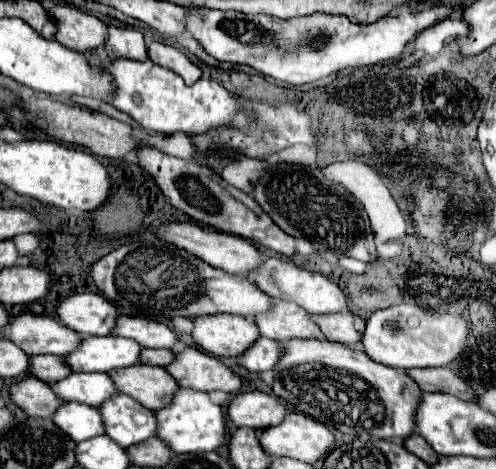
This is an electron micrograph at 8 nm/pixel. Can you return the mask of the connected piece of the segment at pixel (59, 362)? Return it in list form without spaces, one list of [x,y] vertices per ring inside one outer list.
[[[42,354],[42,356],[32,356],[30,360],[32,360],[30,374],[36,374],[40,380],[44,380],[48,384],[64,380],[66,376],[72,374],[72,368],[66,364],[66,358]]]

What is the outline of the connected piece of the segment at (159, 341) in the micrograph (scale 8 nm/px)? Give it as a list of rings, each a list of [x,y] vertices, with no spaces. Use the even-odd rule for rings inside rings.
[[[124,314],[120,316],[120,324],[112,334],[132,338],[144,344],[144,348],[172,348],[178,340],[178,334],[162,322],[140,316],[124,316]]]

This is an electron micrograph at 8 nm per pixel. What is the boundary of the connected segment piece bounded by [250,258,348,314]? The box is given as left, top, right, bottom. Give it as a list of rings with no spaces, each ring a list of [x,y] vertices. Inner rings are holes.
[[[268,258],[250,276],[250,280],[256,282],[262,292],[268,292],[268,296],[296,302],[304,310],[308,310],[310,314],[338,314],[338,312],[348,312],[348,298],[346,298],[346,294],[342,292],[342,288],[334,280],[326,278],[324,274],[304,270],[304,268],[296,266],[294,262],[288,262],[288,260],[282,260],[282,258]]]

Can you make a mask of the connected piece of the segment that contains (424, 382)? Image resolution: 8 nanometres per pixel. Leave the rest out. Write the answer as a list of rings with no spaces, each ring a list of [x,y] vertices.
[[[412,368],[406,374],[412,376],[424,392],[446,392],[460,400],[476,400],[478,396],[470,384],[450,368]]]

